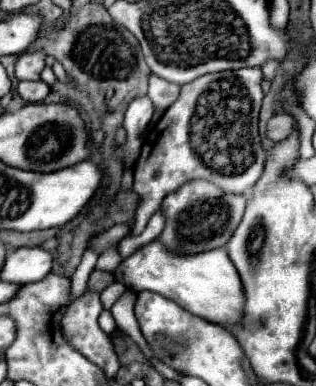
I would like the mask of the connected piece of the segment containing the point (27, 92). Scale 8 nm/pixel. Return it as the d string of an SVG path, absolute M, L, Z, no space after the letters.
M23 80L19 82L17 86L17 92L19 96L25 100L25 102L43 102L45 96L49 94L49 86L43 82L43 80L37 80L37 82L31 82L31 80Z

